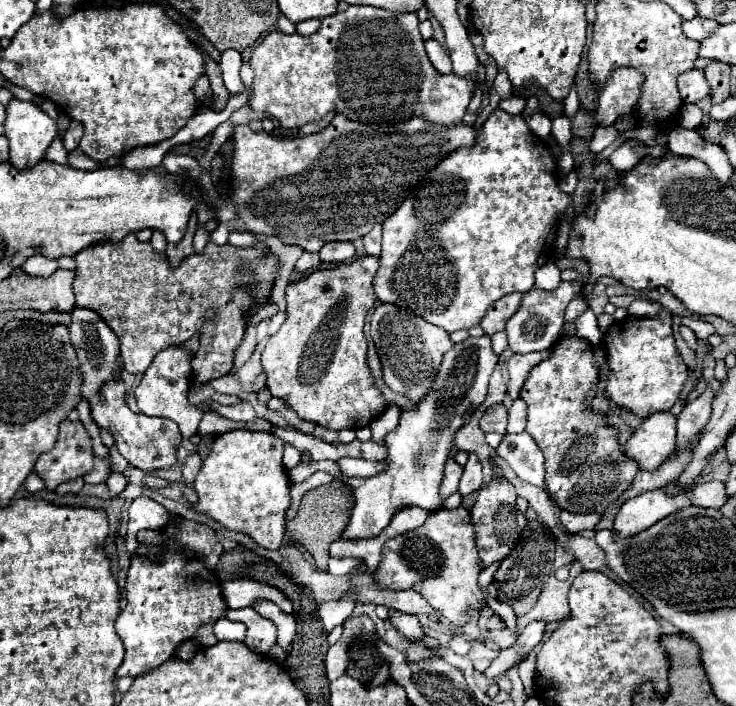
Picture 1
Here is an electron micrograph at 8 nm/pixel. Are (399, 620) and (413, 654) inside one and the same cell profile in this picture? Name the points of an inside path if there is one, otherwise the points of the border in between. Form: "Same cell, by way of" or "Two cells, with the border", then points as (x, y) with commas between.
Two cells, with the border (411, 643), (421, 644), (422, 646), (425, 646), (425, 648), (427, 648), (428, 650), (436, 650), (437, 652)

